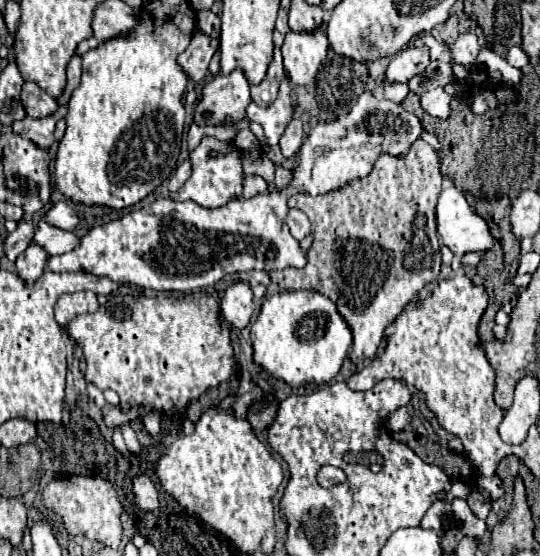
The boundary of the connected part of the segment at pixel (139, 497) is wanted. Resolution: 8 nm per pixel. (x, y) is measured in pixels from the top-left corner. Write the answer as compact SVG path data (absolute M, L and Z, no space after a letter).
M146 474L132 478L132 494L134 504L146 512L154 512L158 508L158 490Z

